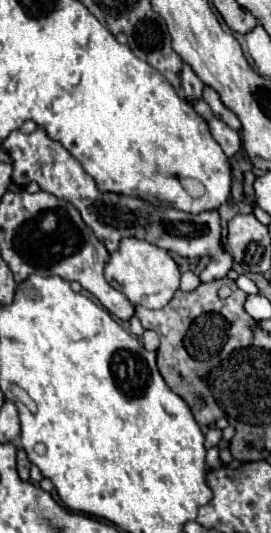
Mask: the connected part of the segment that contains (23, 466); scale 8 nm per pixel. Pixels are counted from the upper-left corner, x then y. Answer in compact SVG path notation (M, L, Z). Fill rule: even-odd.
M19 448L19 452L17 452L17 472L19 472L21 480L29 480L29 468L31 468L31 462L29 462L25 450Z

